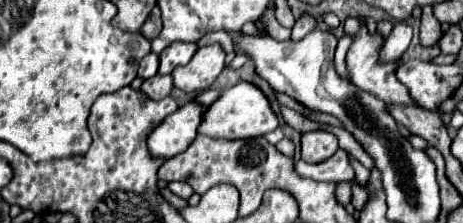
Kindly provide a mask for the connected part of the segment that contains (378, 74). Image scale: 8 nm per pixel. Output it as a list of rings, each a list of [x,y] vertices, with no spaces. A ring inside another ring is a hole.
[[[363,18],[361,20],[361,28],[359,32],[353,36],[353,42],[347,50],[347,58],[345,58],[345,64],[347,64],[347,74],[349,74],[349,80],[361,88],[361,90],[367,90],[371,94],[375,94],[377,98],[381,98],[383,102],[391,102],[391,104],[409,104],[409,106],[415,106],[415,102],[409,98],[409,92],[407,88],[397,80],[395,72],[397,72],[397,62],[381,62],[379,60],[379,52],[383,48],[383,42],[385,38],[379,34],[379,32],[369,32]]]

